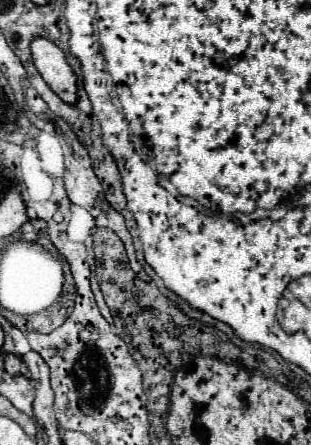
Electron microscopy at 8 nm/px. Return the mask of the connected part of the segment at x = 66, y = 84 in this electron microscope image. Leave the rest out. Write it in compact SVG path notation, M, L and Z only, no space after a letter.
M35 38L31 42L31 58L49 88L65 102L77 100L77 84L71 66L65 60L63 50L47 38Z

